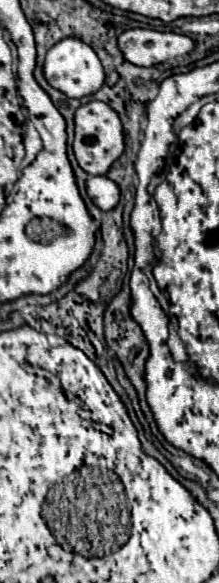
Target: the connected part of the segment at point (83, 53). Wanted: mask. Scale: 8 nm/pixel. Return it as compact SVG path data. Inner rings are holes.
M64 38L48 50L46 62L44 62L44 78L48 80L48 84L52 88L60 90L62 94L66 94L70 98L84 98L102 88L104 70L102 70L100 58L96 56L96 52L90 46L86 46L78 38Z

